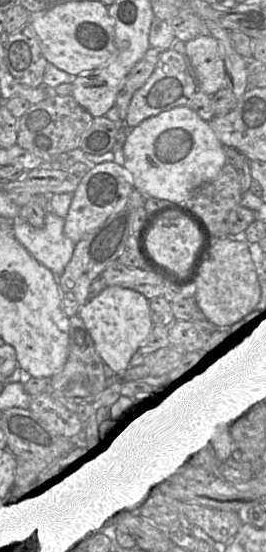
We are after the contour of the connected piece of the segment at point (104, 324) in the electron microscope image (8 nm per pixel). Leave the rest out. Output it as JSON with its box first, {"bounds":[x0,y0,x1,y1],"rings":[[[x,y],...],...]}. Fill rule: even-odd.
{"bounds":[78,286,154,374],"rings":[[[107,286],[99,295],[87,301],[78,316],[88,329],[97,353],[116,374],[124,374],[130,367],[131,358],[154,327],[149,300],[133,289],[120,286]]]}

